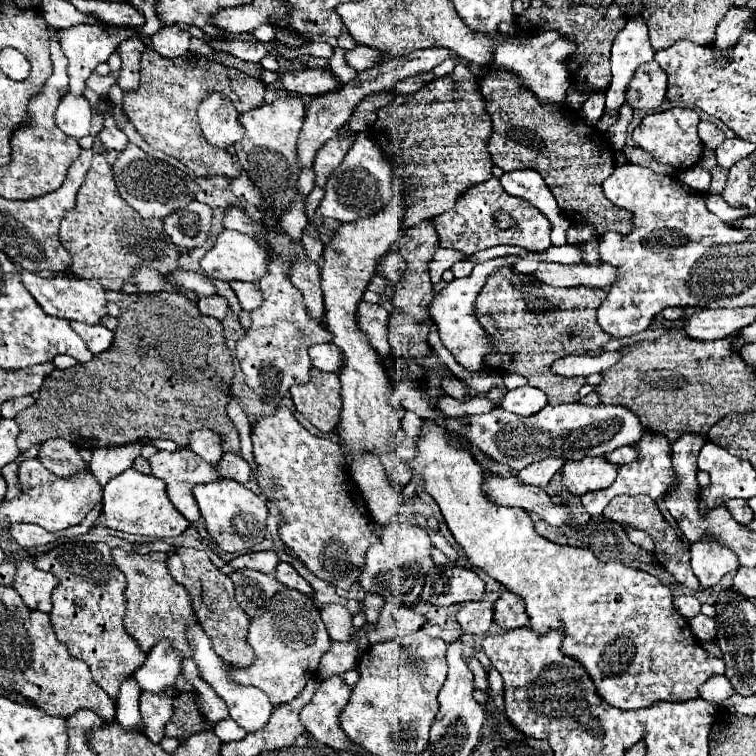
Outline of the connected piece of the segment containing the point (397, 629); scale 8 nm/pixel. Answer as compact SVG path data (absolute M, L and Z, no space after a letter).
M386 604L380 612L378 624L374 630L368 632L370 644L384 642L384 640L398 640L410 632L416 632L424 624L424 614L410 610L402 604Z

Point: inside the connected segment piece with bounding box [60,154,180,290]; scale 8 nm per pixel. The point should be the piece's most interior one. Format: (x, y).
(107, 240)

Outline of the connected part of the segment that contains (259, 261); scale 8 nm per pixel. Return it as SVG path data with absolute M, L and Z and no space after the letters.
M224 230L216 238L216 244L212 246L212 250L208 250L206 256L200 260L200 266L210 278L218 278L226 282L232 282L232 280L258 282L268 274L268 250L248 234L242 234L236 230Z

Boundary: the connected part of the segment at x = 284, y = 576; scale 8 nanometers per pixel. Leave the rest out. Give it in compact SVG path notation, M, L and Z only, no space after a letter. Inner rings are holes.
M280 562L280 564L278 564L278 568L276 568L276 578L278 578L284 586L288 586L288 588L296 588L296 590L308 594L308 596L314 594L312 586L310 586L288 562Z

